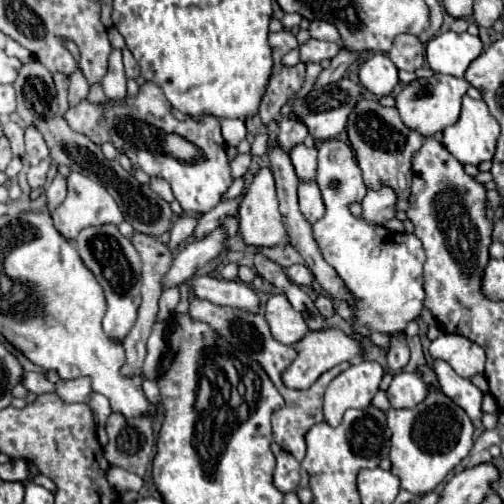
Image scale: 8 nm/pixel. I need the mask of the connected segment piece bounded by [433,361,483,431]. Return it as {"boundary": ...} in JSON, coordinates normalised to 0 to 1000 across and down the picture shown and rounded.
{"boundary":[[[859,716],[859,732],[867,740],[871,764],[879,772],[879,780],[899,792],[935,831],[938,847],[958,855],[958,812],[954,812],[954,796],[958,796],[958,780],[931,756],[911,748],[883,716]]]}

